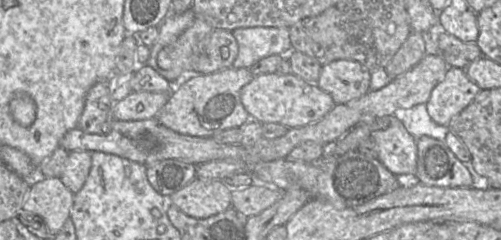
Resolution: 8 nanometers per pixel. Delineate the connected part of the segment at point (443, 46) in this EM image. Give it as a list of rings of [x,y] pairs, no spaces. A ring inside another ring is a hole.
[[[446,32],[437,41],[437,52],[449,67],[465,69],[470,63],[482,56],[476,43],[464,43]]]

